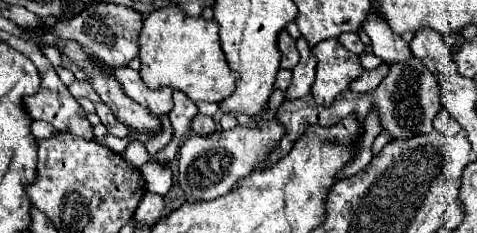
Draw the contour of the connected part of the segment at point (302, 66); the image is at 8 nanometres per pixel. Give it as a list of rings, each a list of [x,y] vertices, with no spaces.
[[[300,37],[296,41],[296,47],[300,53],[300,61],[292,69],[294,77],[292,77],[292,85],[286,91],[286,99],[300,99],[304,95],[310,95],[310,87],[316,79],[316,57],[312,55],[308,41],[304,37]]]

